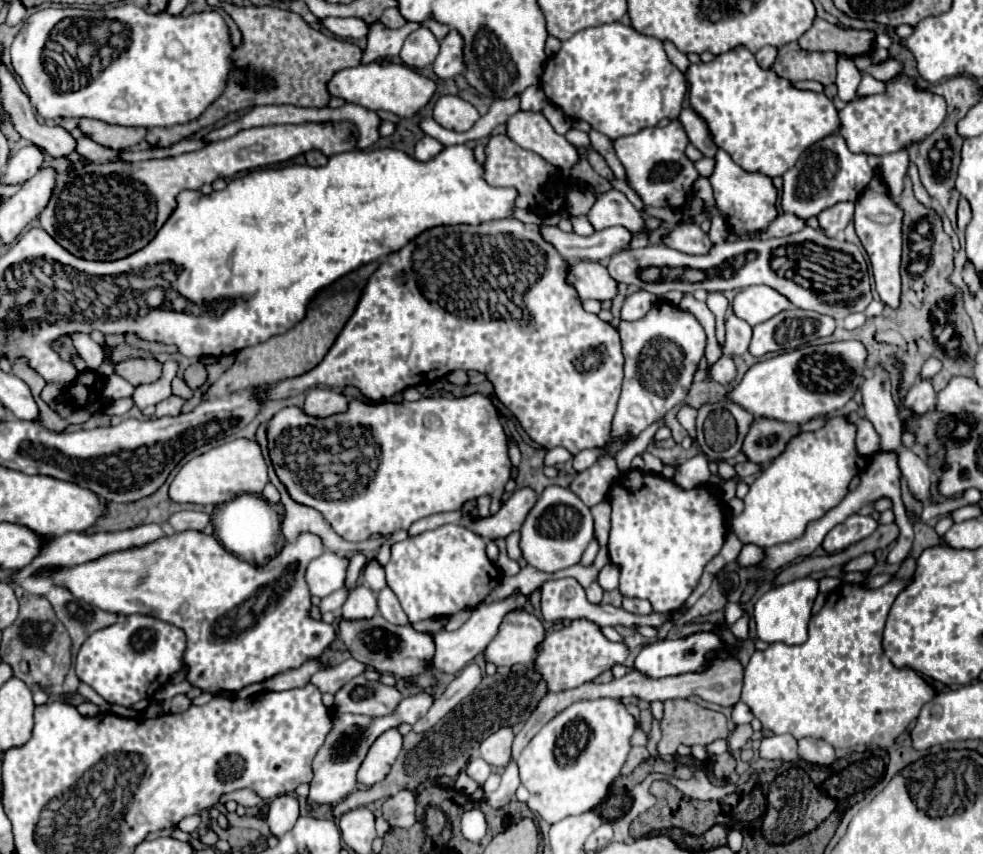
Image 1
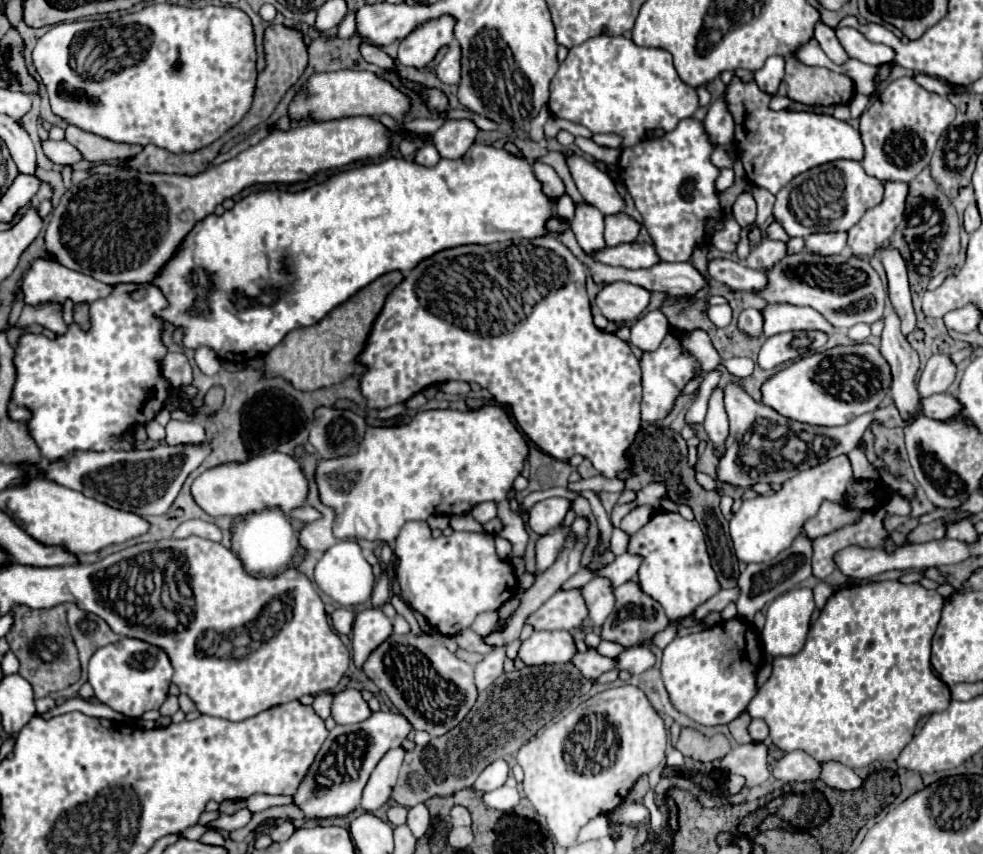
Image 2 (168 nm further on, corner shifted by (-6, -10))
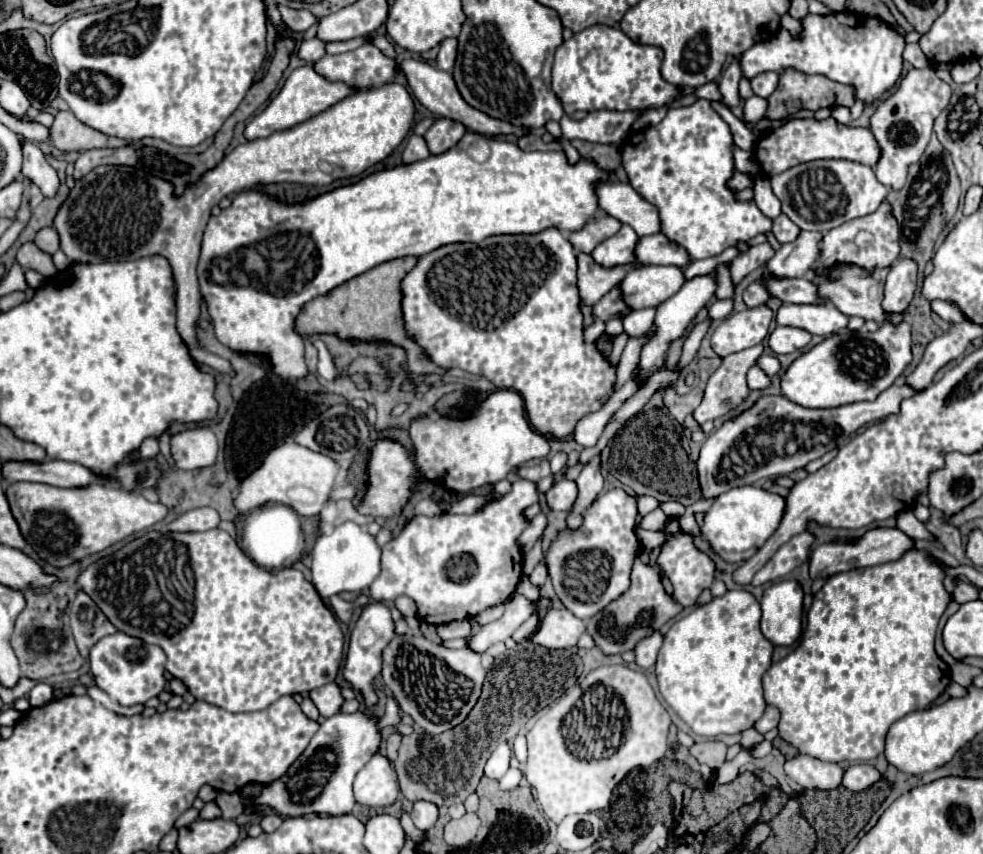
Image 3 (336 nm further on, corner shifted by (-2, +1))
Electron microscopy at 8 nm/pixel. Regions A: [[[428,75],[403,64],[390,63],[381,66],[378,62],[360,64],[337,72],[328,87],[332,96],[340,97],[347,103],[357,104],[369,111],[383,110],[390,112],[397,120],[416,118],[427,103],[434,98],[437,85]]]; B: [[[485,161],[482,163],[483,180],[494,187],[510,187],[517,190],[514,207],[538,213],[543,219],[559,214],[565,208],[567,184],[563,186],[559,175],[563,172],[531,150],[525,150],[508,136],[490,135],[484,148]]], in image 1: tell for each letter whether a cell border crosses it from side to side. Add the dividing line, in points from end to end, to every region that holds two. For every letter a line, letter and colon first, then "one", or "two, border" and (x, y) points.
A: one
B: one

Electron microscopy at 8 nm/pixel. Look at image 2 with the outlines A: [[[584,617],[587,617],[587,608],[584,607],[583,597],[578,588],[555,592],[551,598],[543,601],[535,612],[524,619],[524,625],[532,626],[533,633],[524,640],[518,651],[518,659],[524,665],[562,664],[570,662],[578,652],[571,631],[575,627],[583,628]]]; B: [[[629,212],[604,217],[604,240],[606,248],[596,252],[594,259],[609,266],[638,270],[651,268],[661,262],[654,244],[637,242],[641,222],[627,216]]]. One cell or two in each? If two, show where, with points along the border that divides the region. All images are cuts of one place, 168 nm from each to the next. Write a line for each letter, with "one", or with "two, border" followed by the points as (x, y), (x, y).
A: two, border (535, 631), (543, 629), (567, 629), (570, 631)
B: two, border (634, 241), (620, 243), (606, 247)

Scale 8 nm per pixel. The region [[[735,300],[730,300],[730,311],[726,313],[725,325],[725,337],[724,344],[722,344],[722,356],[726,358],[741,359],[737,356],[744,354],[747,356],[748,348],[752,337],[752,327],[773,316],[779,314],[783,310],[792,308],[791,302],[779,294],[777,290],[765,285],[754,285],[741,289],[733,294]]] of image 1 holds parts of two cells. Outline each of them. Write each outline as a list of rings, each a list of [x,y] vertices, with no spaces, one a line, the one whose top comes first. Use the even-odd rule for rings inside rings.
[[[765,285],[745,287],[733,296],[735,300],[730,300],[730,311],[751,327],[792,308],[791,302],[785,296]]]
[[[727,311],[725,325],[724,344],[722,344],[722,356],[726,358],[741,359],[737,356],[747,356],[752,337],[752,327],[741,320],[735,313]]]

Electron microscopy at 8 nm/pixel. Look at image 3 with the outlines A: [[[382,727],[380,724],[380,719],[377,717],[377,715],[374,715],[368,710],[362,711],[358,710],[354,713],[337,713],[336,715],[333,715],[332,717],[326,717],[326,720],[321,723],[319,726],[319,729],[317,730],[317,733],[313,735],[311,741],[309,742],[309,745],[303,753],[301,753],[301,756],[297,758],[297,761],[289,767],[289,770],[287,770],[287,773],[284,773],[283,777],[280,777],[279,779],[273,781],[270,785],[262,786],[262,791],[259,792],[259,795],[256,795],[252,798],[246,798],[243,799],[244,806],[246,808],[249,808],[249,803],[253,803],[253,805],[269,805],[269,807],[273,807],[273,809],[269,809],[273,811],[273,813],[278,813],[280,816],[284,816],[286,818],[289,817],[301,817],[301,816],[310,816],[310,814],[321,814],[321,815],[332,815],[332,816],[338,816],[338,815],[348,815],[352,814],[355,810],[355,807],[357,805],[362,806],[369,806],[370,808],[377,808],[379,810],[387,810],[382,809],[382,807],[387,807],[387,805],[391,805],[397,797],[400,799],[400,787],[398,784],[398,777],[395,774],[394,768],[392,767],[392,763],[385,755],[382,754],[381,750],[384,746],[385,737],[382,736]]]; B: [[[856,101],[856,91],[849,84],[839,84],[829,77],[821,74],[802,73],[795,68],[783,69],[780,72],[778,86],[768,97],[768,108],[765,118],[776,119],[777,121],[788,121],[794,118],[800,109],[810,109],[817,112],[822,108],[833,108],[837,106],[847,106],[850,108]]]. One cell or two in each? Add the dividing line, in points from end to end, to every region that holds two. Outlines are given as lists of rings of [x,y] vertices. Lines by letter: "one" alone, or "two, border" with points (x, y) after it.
A: two, border (380, 751), (376, 752), (356, 773), (352, 787), (353, 797), (357, 804)
B: one

